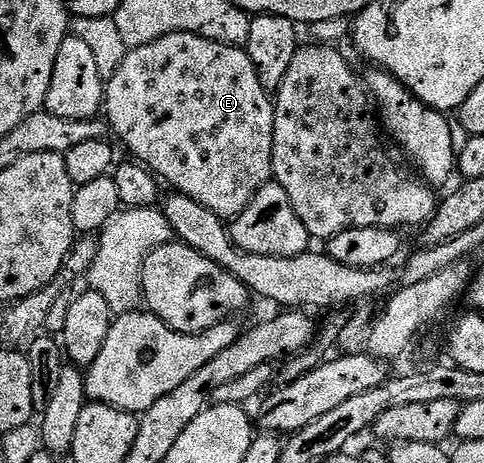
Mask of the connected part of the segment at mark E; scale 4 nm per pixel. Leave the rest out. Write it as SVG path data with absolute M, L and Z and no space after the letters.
M174 32L168 36L157 38L140 48L132 48L127 53L125 62L117 66L111 79L105 84L105 118L110 129L119 135L119 140L132 152L134 159L150 170L160 181L173 184L178 193L201 202L206 208L224 218L240 216L249 202L272 179L271 163L273 162L273 130L275 129L275 102L272 93L263 85L257 66L249 58L249 54L233 44L222 44L204 36L196 36L193 32Z

